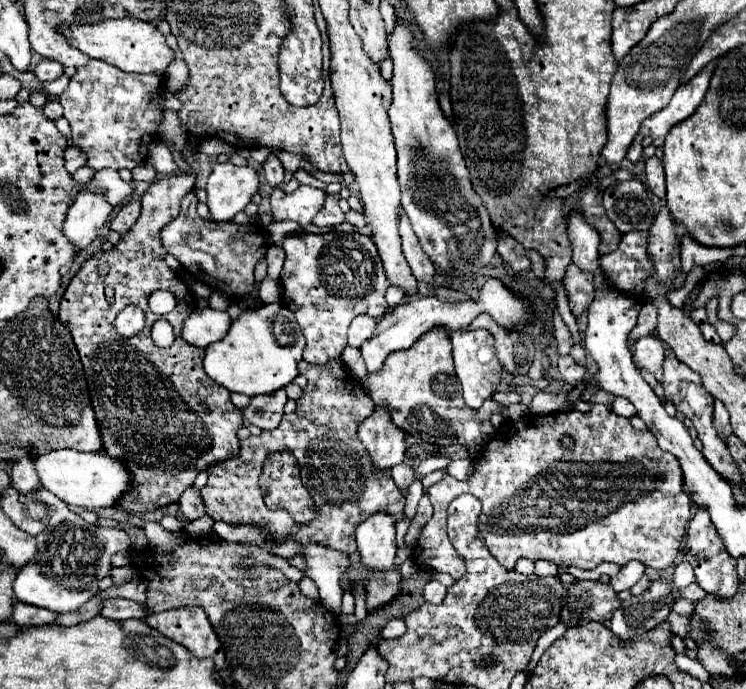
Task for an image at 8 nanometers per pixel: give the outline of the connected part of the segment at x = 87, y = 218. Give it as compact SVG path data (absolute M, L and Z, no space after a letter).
M82 190L68 210L64 222L66 238L74 246L78 246L78 250L86 250L98 236L98 230L104 226L110 212L112 206L104 198L104 194Z

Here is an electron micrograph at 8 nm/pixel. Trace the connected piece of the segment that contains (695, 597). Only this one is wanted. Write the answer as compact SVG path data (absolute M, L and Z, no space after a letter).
M690 584L688 588L682 590L682 598L690 600L690 602L698 602L698 600L702 600L704 596L706 596L706 594L704 594L704 590L700 590L698 584Z

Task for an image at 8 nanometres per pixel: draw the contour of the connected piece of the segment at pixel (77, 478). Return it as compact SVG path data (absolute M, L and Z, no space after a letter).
M54 450L34 460L40 482L46 490L58 496L62 502L78 508L112 508L132 488L134 480L122 460L110 458L104 452L78 452L78 450Z

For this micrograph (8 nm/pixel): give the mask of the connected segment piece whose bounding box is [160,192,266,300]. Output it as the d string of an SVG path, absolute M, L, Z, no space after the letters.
M190 192L182 200L180 214L172 222L168 222L168 226L162 228L160 232L162 246L186 270L190 270L192 276L208 284L212 290L220 290L232 300L250 298L254 292L254 266L266 254L264 234L254 226L252 230L248 230L246 226L239 226L233 222L222 222L220 226L212 226L212 222L206 222L198 216L196 204L198 204L198 198L194 192Z

